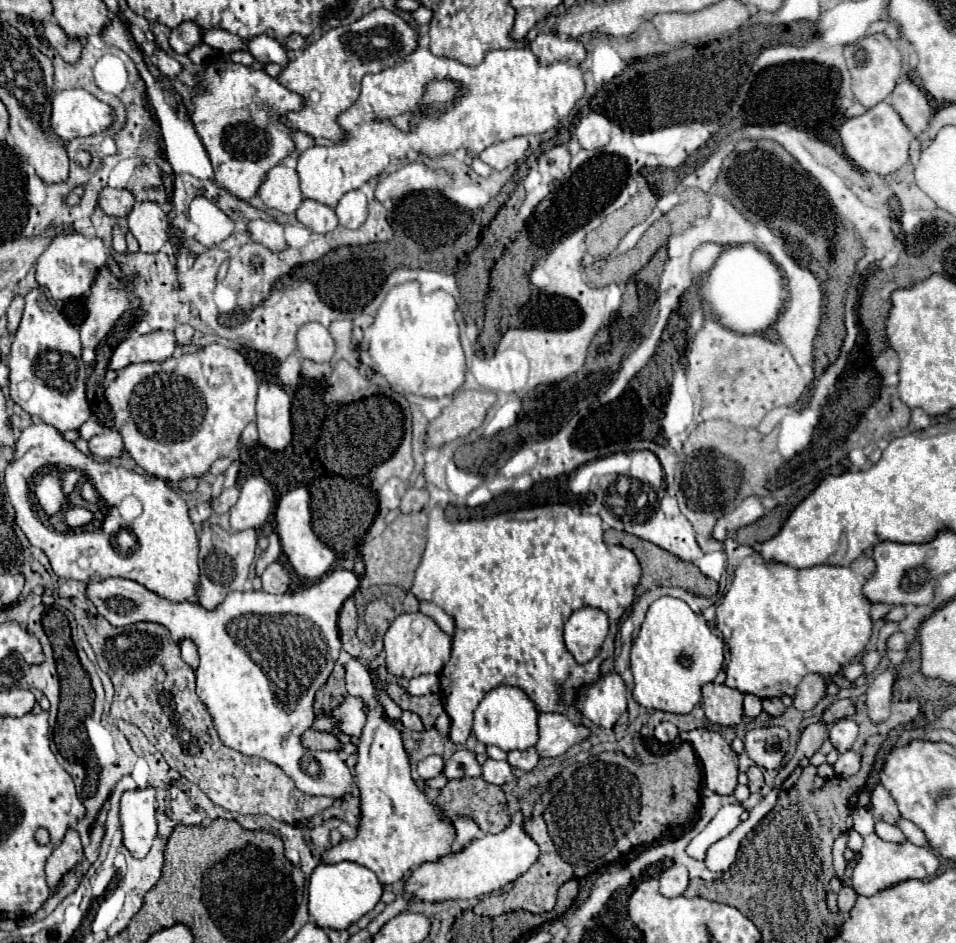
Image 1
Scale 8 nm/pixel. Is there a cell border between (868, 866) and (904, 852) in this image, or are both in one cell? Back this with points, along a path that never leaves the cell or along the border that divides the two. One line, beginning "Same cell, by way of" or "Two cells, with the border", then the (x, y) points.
Same cell, by way of (887, 866)

